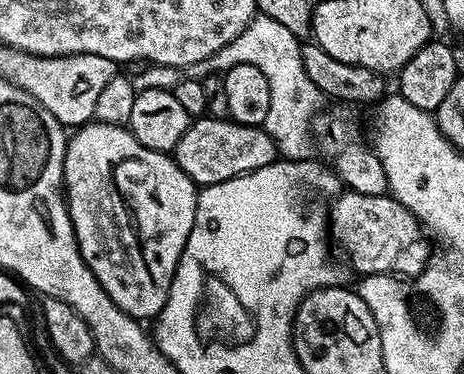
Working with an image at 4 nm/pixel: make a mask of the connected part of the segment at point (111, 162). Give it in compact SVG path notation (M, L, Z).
M93 120L89 124L79 126L73 133L76 134L73 137L71 134L67 138L68 146L64 156L64 195L68 202L68 214L76 232L76 242L80 248L82 259L90 267L90 271L94 271L98 283L102 283L106 295L110 295L110 299L114 299L114 303L118 303L118 307L122 307L122 311L126 311L131 317L137 319L145 319L144 317L155 319L160 316L162 307L170 295L170 283L176 274L182 251L186 247L186 239L190 239L190 231L194 227L198 186L188 178L186 171L182 171L182 167L178 167L175 156L159 153L150 147L142 147L142 143L138 143L138 139L134 139L132 130L123 125L107 125Z

